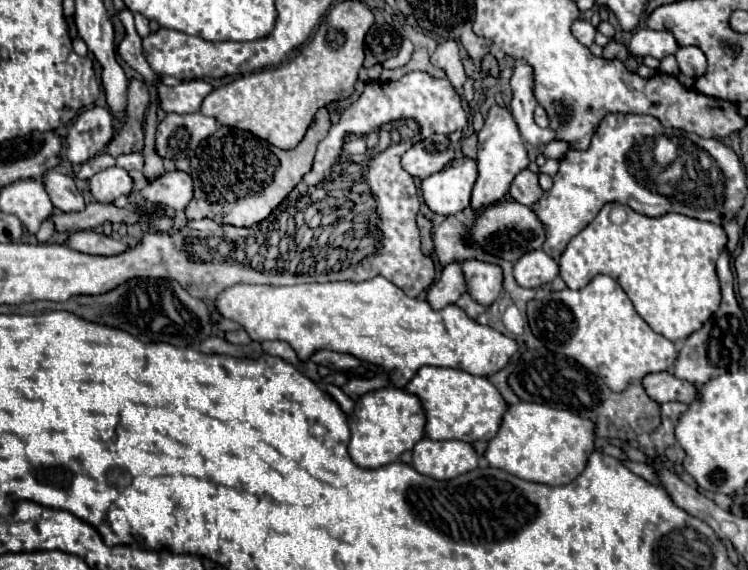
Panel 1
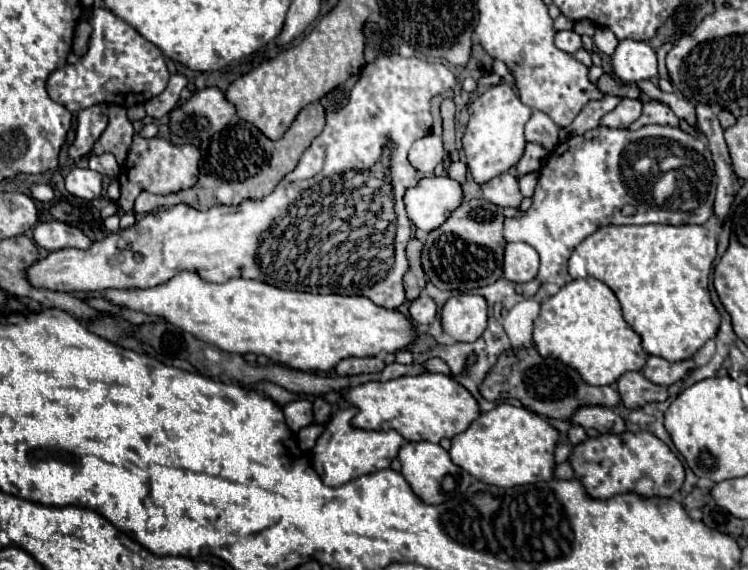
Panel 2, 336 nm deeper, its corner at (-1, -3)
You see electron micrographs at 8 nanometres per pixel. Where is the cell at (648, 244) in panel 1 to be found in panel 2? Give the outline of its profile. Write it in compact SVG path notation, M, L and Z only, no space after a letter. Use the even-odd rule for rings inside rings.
M603 226L587 236L569 258L571 278L593 276L605 282L621 302L623 318L641 336L647 354L661 356L669 362L691 358L709 338L717 334L719 312L709 294L709 272L717 256L717 238L705 226Z

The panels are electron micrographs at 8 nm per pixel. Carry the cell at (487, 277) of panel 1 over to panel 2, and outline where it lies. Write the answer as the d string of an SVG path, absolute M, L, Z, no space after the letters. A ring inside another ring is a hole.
M459 294L447 300L441 312L443 330L457 342L475 342L487 328L487 300Z

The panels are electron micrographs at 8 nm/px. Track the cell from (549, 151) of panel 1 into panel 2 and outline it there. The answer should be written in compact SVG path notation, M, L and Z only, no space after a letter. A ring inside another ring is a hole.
M649 100L644 103L639 119L632 123L628 129L634 131L649 124L663 124L663 126L679 128L679 118L673 114L673 110L667 104L663 104L659 100Z

